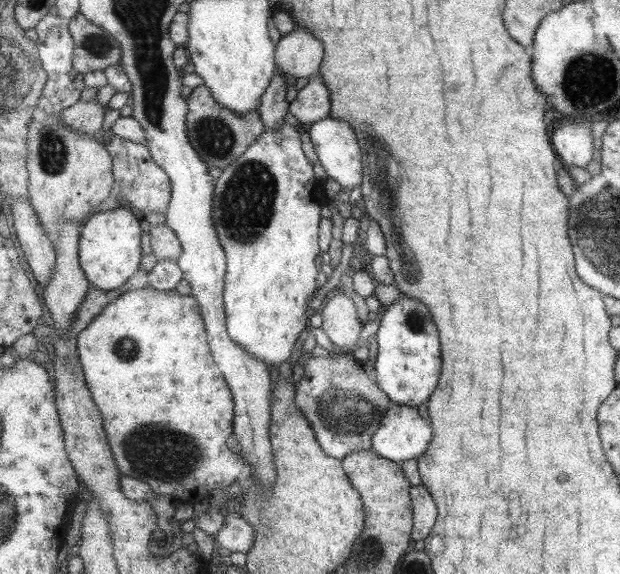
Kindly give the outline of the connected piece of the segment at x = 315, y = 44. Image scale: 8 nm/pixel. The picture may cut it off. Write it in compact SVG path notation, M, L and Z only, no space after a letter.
M301 28L283 35L276 47L278 71L295 79L319 76L325 56L323 42Z

